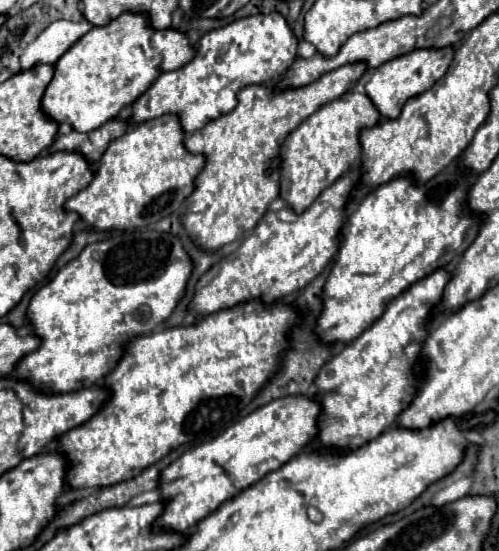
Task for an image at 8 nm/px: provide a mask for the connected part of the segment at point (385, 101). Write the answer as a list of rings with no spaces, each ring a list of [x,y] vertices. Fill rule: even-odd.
[[[450,44],[444,48],[420,48],[420,50],[412,50],[408,54],[400,54],[372,70],[372,76],[366,78],[366,86],[364,86],[366,94],[370,96],[370,100],[374,102],[374,106],[378,108],[378,112],[384,118],[398,118],[398,114],[408,98],[422,94],[448,72],[454,52],[456,52],[456,44]]]

